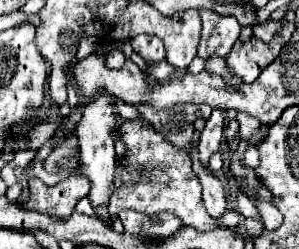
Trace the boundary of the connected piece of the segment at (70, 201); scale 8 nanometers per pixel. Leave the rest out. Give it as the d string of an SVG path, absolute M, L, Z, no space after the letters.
M74 174L56 186L46 186L38 178L30 178L28 186L30 198L26 204L22 204L24 210L36 210L58 218L68 218L74 212L74 206L90 190L90 182L86 182L82 174Z

